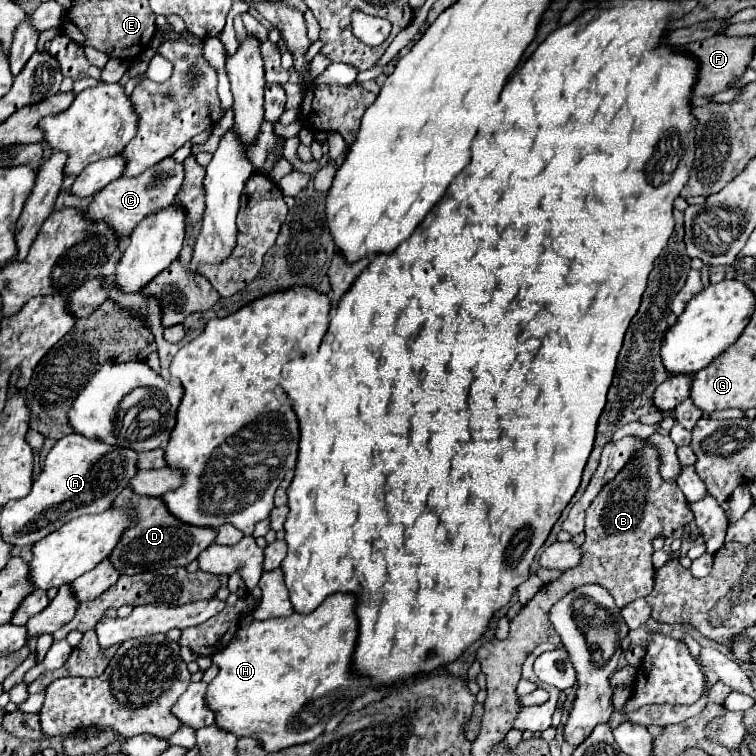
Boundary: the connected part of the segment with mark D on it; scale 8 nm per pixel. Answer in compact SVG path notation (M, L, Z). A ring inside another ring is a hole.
M132 489L120 491L114 505L116 509L126 509L128 513L134 511L132 527L128 527L118 545L108 555L110 563L116 567L120 575L138 575L144 571L154 571L160 567L186 567L192 563L216 537L216 529L210 527L188 527L178 519L168 515L164 501L160 497L140 497Z

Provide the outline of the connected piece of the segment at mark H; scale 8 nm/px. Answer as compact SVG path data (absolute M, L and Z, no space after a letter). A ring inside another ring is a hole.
M334 593L308 615L292 613L290 617L252 621L246 627L240 627L230 645L212 657L218 667L218 675L210 681L204 701L216 715L216 727L236 735L238 739L252 737L260 741L268 753L310 743L322 735L328 721L368 687L366 677L350 673L352 651L358 637L354 605L356 599L350 593Z

